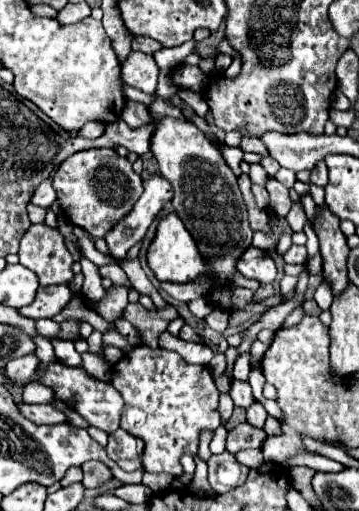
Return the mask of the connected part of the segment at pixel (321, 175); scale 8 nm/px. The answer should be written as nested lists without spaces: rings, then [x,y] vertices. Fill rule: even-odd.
[[[319,163],[319,165],[311,171],[309,183],[311,183],[311,185],[319,185],[319,187],[325,187],[325,185],[327,185],[327,165],[325,165],[325,163]]]

